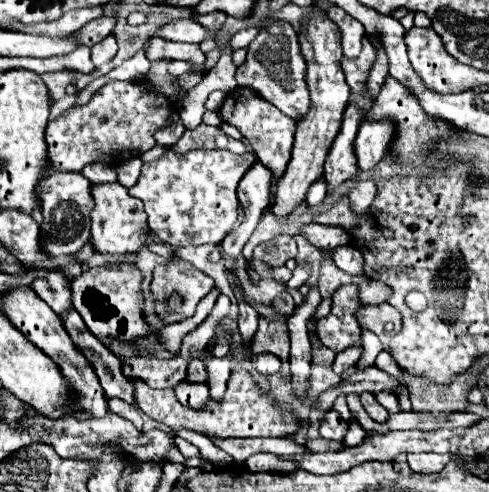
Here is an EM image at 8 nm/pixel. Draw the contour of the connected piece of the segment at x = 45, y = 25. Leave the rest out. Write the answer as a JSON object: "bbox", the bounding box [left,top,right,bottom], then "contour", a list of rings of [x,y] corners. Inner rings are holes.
{"bbox":[9,6,103,38],"contour":[[[95,6],[95,8],[79,8],[79,10],[71,10],[65,12],[59,20],[55,22],[41,22],[41,24],[21,24],[21,22],[13,22],[9,26],[9,30],[13,32],[23,32],[23,34],[37,34],[37,36],[49,36],[49,38],[61,38],[67,36],[71,32],[77,32],[81,26],[85,26],[87,22],[101,18],[103,16],[103,8]]]}

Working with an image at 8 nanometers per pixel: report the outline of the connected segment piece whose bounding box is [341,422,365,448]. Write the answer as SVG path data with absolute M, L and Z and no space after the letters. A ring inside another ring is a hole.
M353 422L351 426L349 426L349 430L347 430L347 434L345 434L345 438L343 438L343 446L347 448L347 446L355 446L355 444L359 444L361 440L365 438L365 430L357 424L357 422Z

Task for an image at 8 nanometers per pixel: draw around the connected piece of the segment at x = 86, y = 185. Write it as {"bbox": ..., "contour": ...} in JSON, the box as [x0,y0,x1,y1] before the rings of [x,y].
{"bbox":[37,172,91,256],"contour":[[[53,172],[39,180],[37,194],[41,200],[43,224],[41,232],[41,248],[49,256],[75,254],[79,252],[91,238],[91,182],[81,172]]]}

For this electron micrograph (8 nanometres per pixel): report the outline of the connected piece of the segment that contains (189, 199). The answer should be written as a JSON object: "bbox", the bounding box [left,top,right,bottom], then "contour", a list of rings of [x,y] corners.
{"bbox":[129,150,255,248],"contour":[[[193,150],[187,154],[167,152],[163,158],[143,164],[141,176],[137,184],[129,188],[129,194],[143,202],[145,212],[149,216],[149,228],[163,242],[179,248],[199,244],[221,244],[221,240],[227,236],[227,230],[237,220],[239,210],[237,184],[243,178],[243,174],[253,166],[253,162],[255,158],[249,152],[245,154],[233,154],[229,150]]]}

